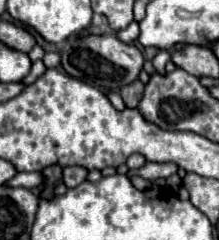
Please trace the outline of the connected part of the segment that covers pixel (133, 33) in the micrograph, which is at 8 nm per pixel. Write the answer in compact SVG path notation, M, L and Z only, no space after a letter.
M132 21L124 31L118 31L118 39L124 41L124 43L134 43L140 35L140 29L138 29L138 23Z

